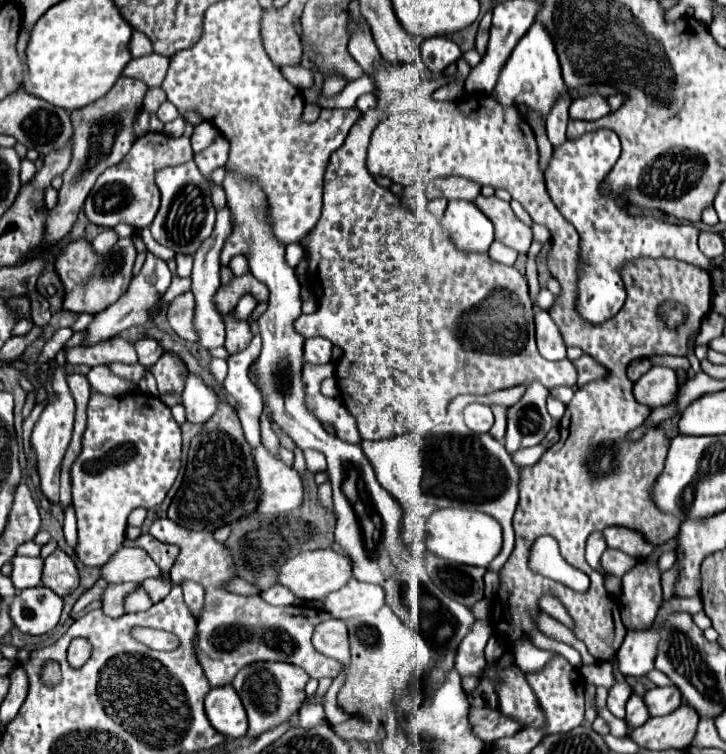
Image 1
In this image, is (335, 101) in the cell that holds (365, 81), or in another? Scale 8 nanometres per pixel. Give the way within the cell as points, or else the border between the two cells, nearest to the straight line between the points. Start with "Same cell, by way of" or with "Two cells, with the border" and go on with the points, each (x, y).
Same cell, by way of (350, 93)

